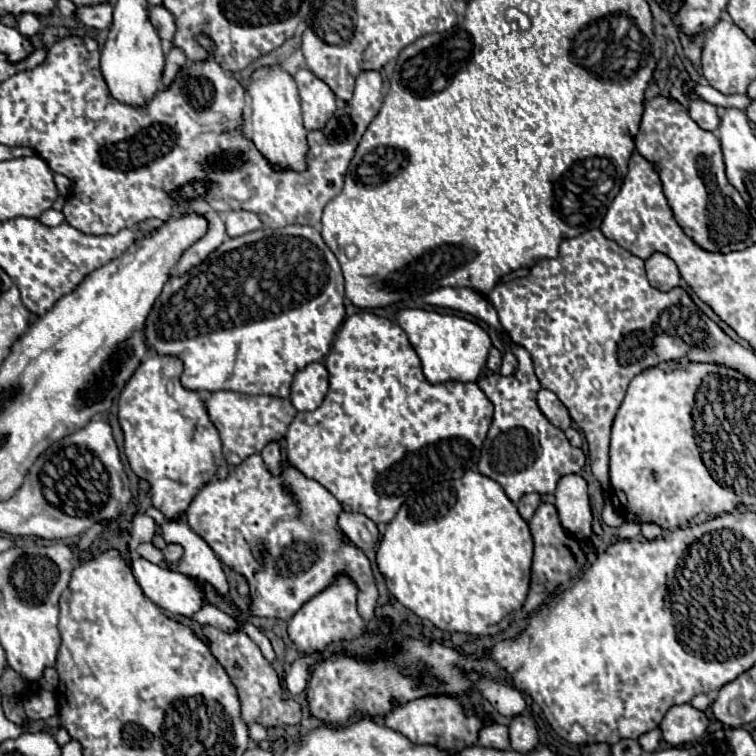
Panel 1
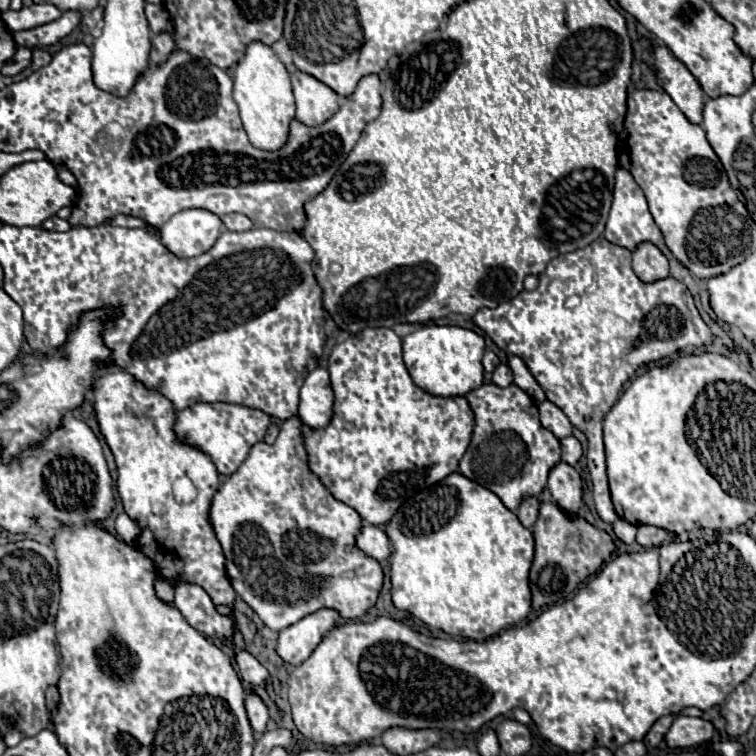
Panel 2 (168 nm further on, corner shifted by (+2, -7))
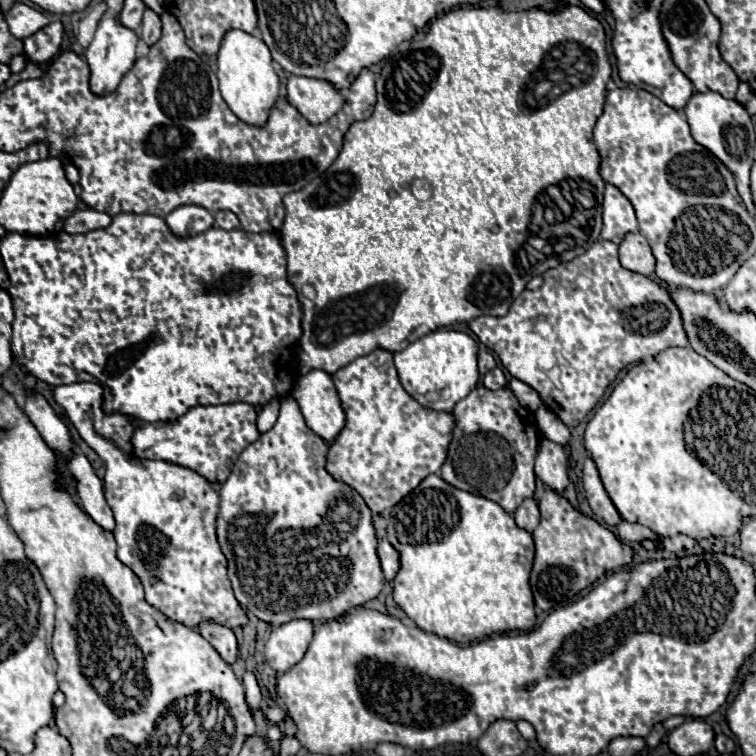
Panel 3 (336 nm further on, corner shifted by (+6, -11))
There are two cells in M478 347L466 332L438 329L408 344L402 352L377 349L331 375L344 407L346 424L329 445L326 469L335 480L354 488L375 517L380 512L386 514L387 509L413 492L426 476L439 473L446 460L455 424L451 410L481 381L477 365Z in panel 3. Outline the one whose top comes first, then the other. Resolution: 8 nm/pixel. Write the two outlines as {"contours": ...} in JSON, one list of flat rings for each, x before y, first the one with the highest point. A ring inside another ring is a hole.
{"contours":[[[438,329,408,344,402,352,393,353,394,367,402,387,416,402,436,412,451,413,454,406,480,384,478,347,466,332]],[[377,349,368,356,356,358,332,374,331,378,344,407,346,424,329,445,326,469,335,480,354,488,375,517,380,512,384,515,387,509,413,492,426,476,439,473,446,460,455,418,449,412,436,412,416,402,402,387,394,367,393,353,387,350]]]}

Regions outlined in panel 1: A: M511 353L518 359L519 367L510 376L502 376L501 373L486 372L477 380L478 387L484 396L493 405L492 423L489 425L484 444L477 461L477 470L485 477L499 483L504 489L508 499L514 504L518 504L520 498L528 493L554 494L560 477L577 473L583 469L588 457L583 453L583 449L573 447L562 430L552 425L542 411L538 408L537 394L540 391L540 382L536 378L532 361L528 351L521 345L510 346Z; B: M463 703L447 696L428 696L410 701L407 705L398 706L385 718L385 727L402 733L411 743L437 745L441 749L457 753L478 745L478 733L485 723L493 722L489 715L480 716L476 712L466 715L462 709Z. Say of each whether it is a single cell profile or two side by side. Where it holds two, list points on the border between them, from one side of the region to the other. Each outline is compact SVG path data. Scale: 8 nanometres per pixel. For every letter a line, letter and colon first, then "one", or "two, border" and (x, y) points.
A: one
B: one

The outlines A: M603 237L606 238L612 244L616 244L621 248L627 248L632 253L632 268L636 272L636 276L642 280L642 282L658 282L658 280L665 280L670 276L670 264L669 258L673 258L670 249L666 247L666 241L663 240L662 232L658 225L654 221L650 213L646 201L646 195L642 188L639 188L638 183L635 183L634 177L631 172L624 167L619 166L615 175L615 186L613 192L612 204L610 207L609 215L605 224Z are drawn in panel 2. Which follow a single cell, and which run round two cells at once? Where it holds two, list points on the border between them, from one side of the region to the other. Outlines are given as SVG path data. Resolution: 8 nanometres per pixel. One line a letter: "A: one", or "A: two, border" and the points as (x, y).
A: two, border (633, 253), (643, 241), (649, 241), (668, 258)

